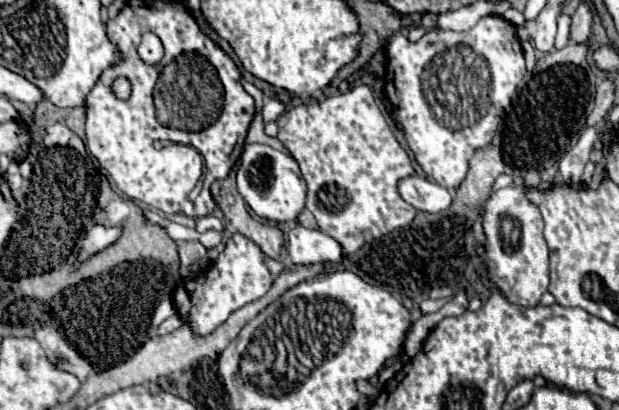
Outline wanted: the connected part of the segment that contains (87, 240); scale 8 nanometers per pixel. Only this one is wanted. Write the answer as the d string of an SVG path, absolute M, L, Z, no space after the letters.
M93 225L93 227L85 233L85 237L83 237L83 241L81 241L81 253L79 253L77 261L85 261L87 257L99 253L103 247L115 243L117 237L119 237L119 229L115 229L115 227L109 227L109 229L107 229L107 227L103 227L103 225Z

